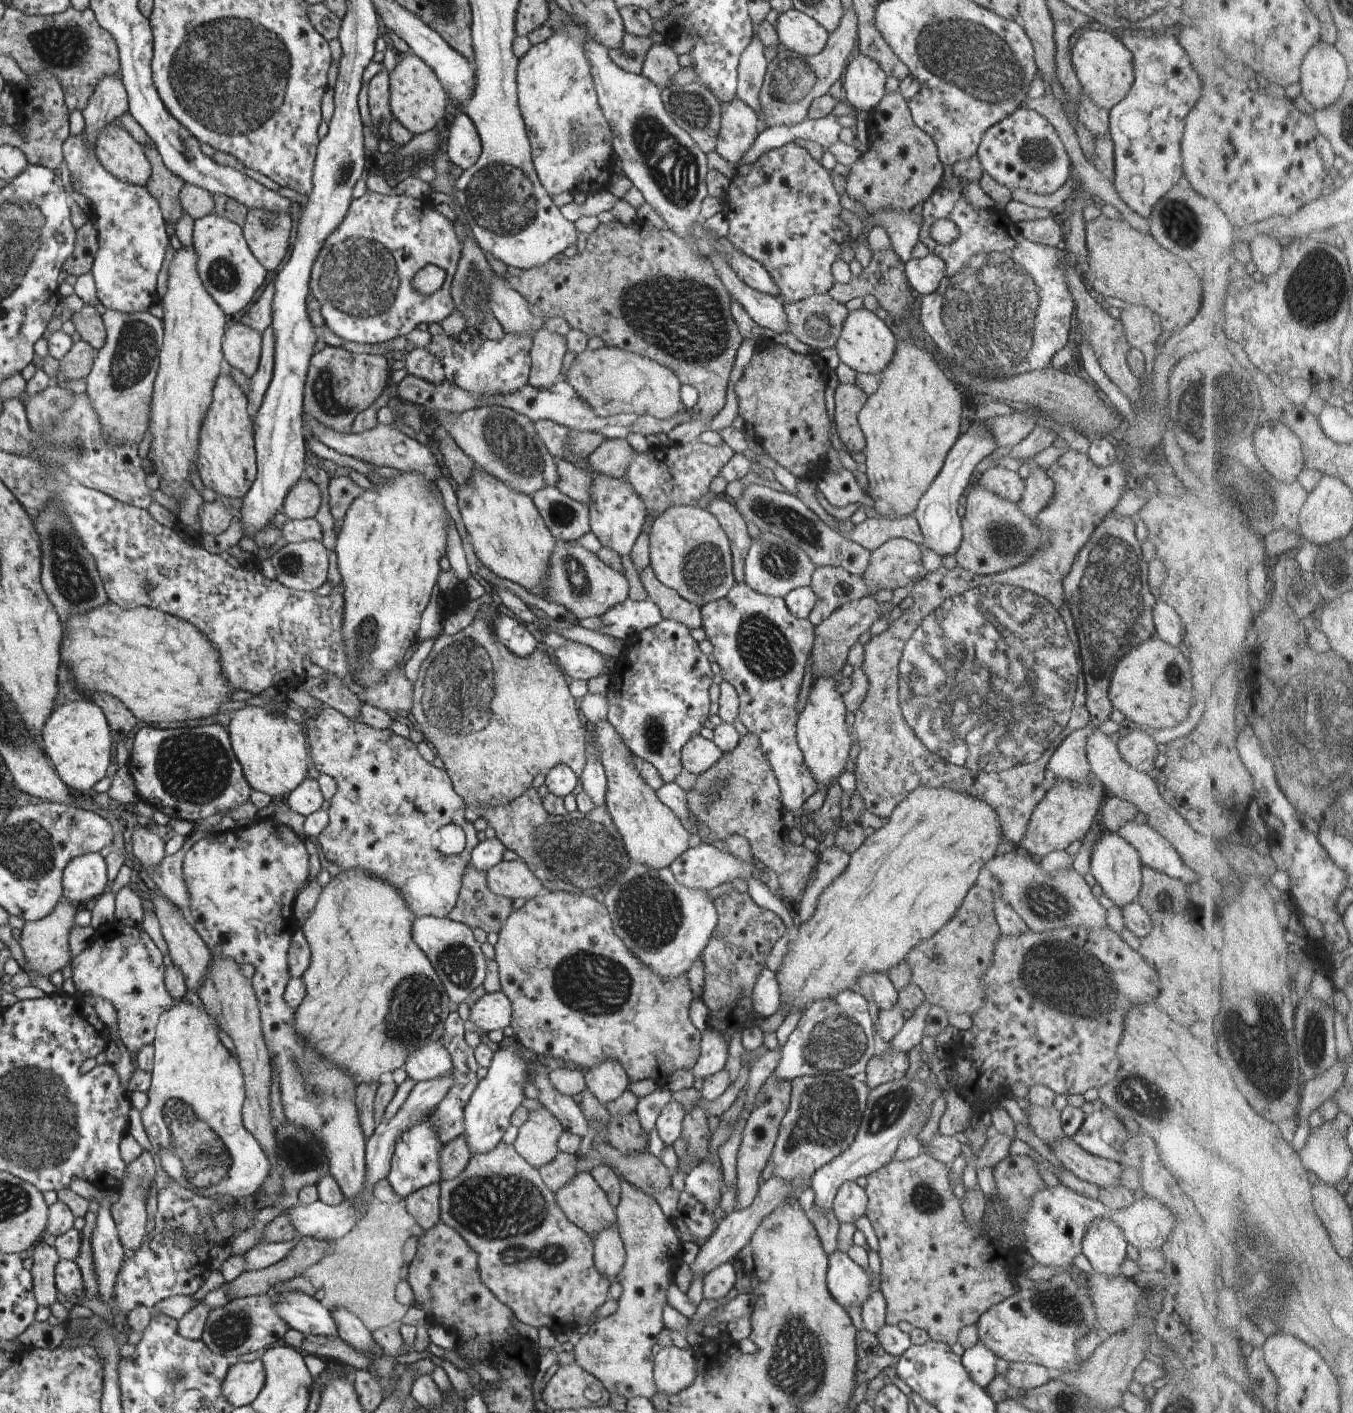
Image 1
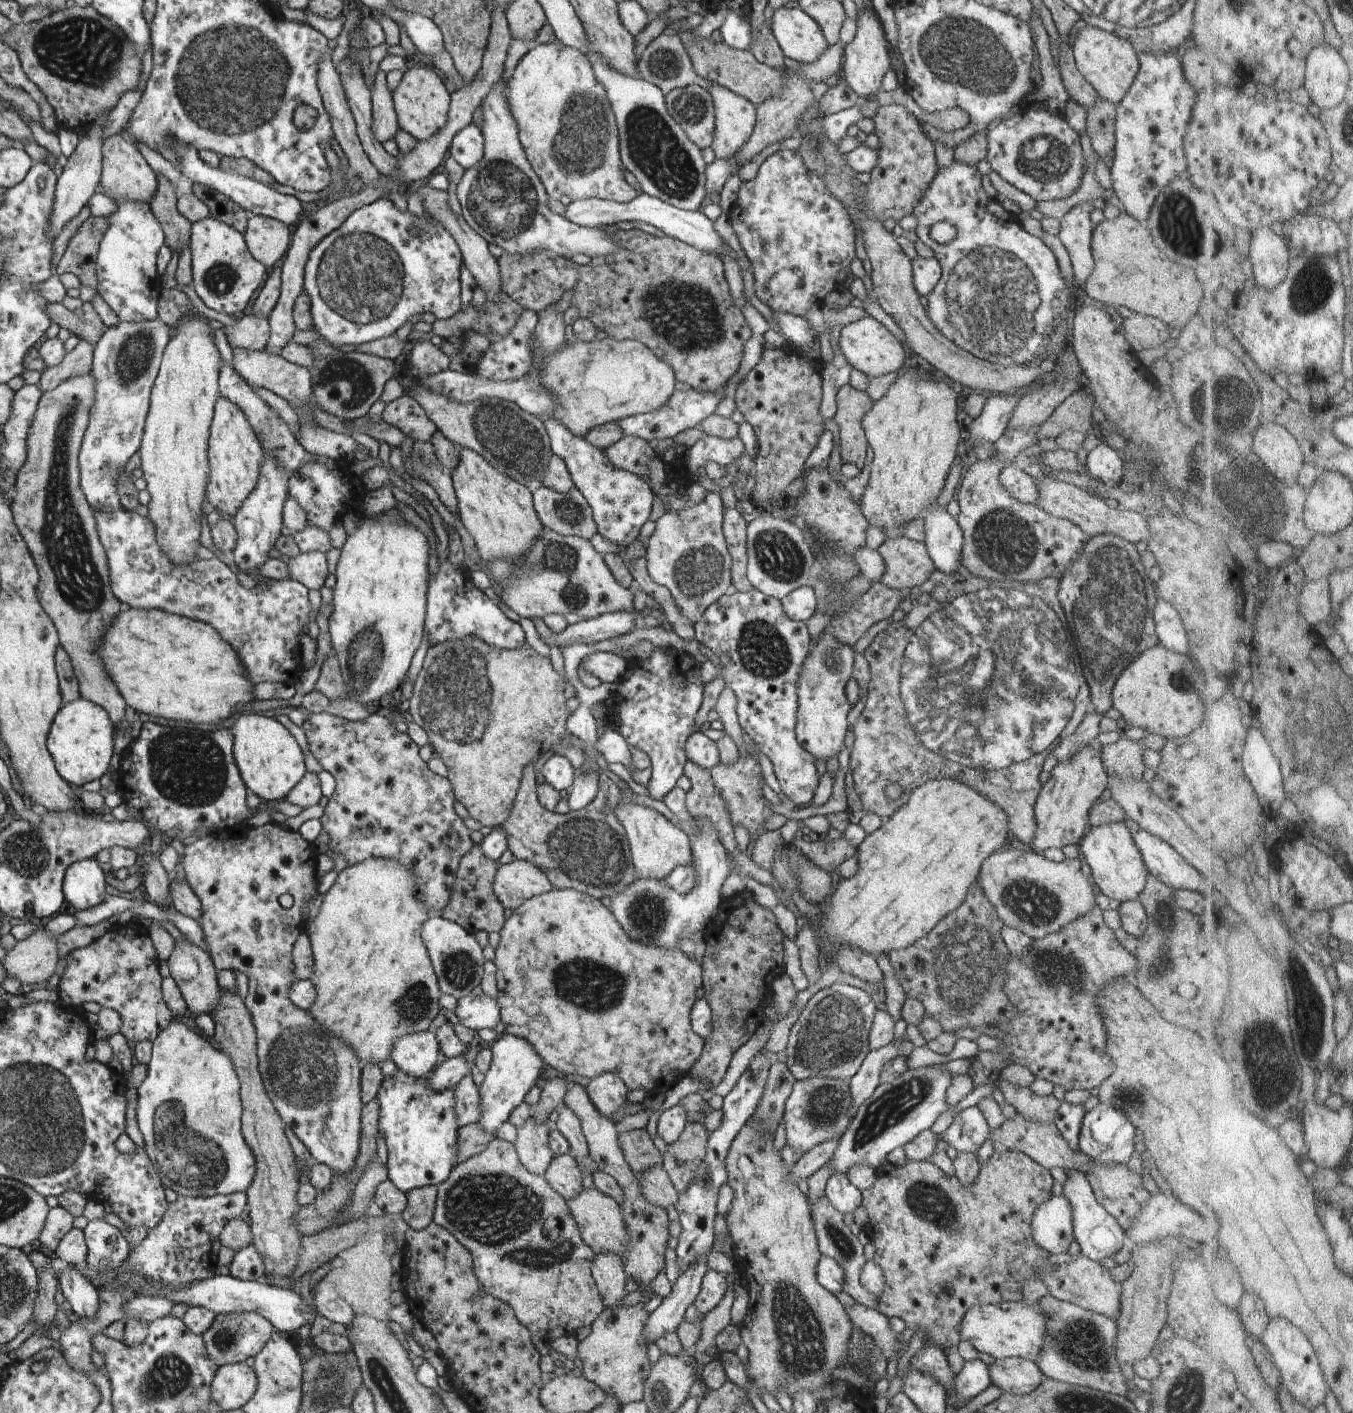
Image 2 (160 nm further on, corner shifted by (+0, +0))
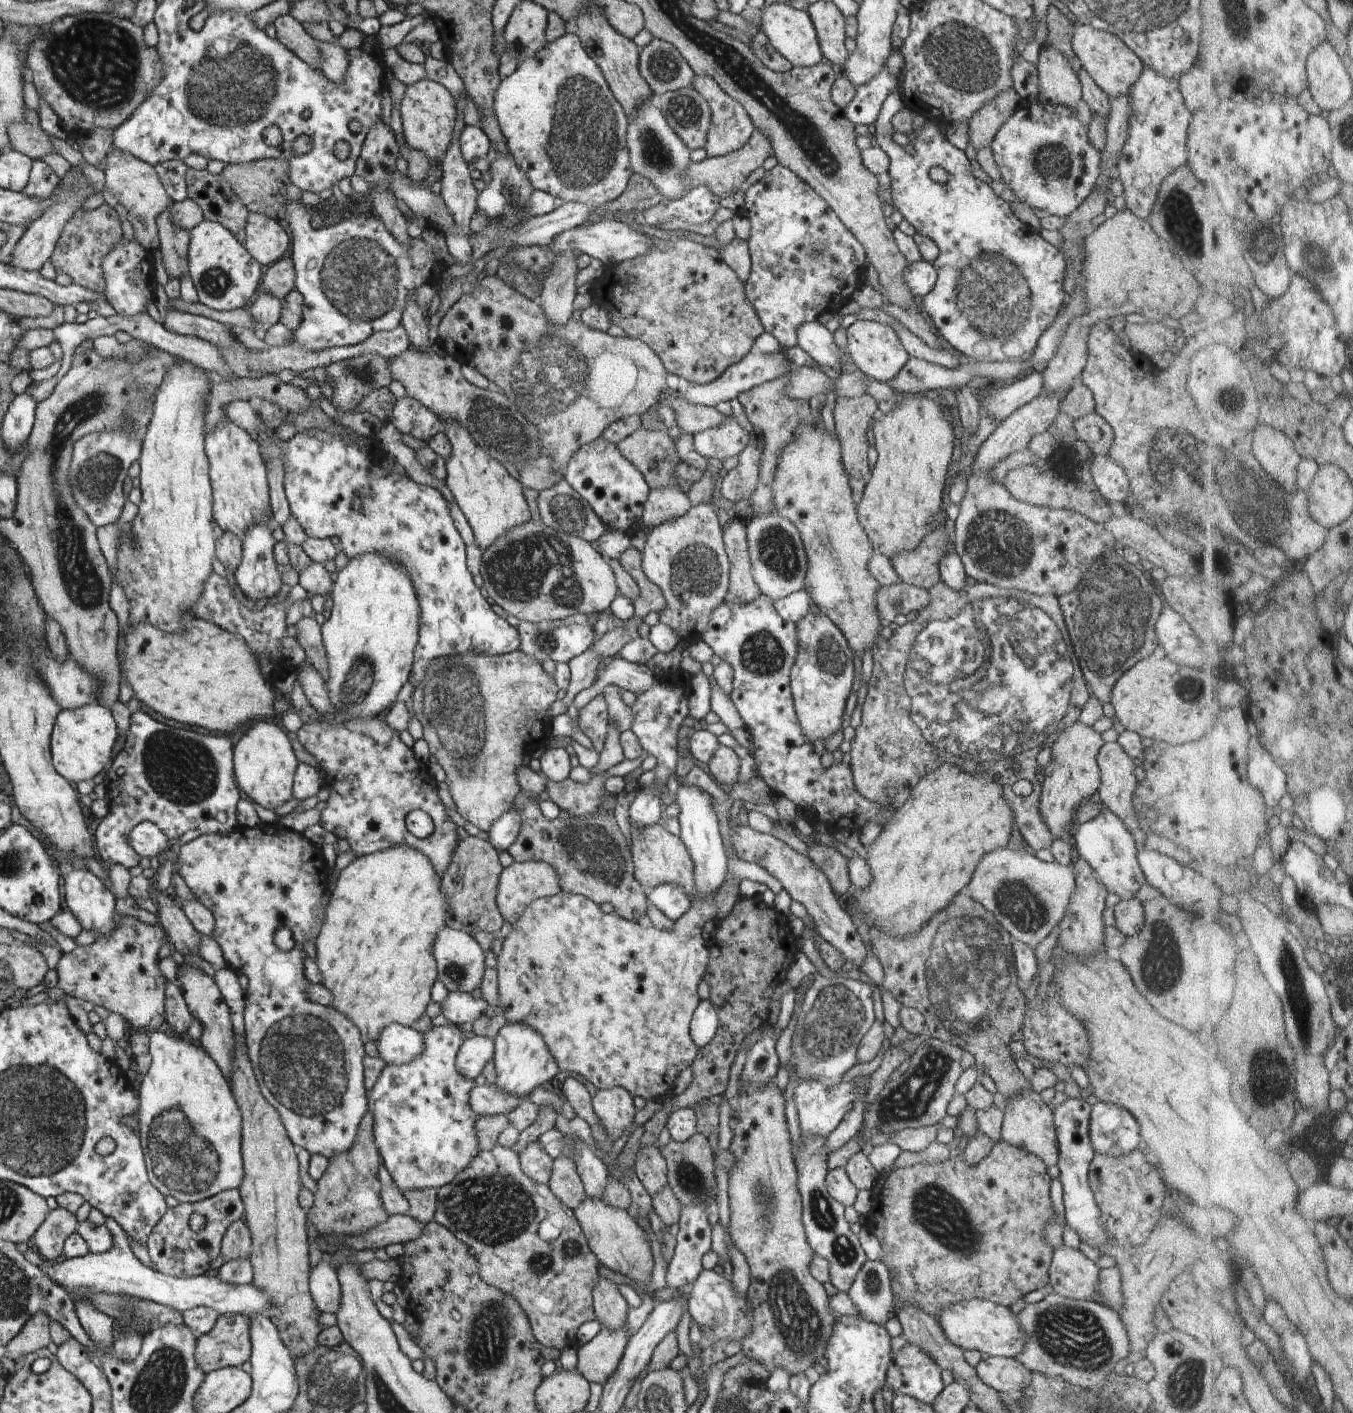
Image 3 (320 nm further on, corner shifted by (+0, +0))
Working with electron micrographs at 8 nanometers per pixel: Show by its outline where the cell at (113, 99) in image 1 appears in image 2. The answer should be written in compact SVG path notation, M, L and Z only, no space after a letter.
M108 113L98 117L94 124L85 130L89 135L78 143L77 150L67 158L67 163L63 167L61 178L58 179L57 198L53 200L52 231L49 232L49 236L54 239L100 189L103 159L102 127L107 115Z

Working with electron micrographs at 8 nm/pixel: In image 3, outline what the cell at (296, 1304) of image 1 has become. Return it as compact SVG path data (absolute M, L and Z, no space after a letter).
M106 1217L105 1226L111 1232L113 1245L110 1250L102 1254L87 1253L85 1256L70 1258L64 1262L50 1264L49 1261L42 1262L39 1268L50 1276L54 1282L59 1284L64 1290L72 1294L73 1297L84 1298L94 1294L129 1295L138 1299L152 1300L157 1304L170 1306L184 1313L186 1310L198 1308L200 1306L212 1308L219 1315L229 1314L263 1314L266 1315L268 1308L272 1306L272 1300L268 1294L260 1292L251 1284L226 1284L220 1278L214 1276L197 1275L189 1278L175 1278L171 1275L164 1275L159 1271L142 1264L132 1253L128 1236L124 1230L113 1219Z

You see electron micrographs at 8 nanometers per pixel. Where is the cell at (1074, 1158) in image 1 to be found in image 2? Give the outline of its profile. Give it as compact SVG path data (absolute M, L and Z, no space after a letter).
M1016 1114L1013 1118L1006 1118L1003 1124L993 1131L993 1137L996 1140L995 1146L1002 1149L1008 1146L1008 1140L1012 1140L1014 1149L1021 1153L1026 1153L1030 1158L1033 1158L1047 1169L1060 1166L1066 1172L1068 1170L1080 1170L1086 1173L1090 1166L1091 1160L1089 1156L1081 1150L1072 1149L1053 1122L1034 1122Z

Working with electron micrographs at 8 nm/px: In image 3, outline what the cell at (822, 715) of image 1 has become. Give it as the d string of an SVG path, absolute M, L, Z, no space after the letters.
M811 612L808 613L796 623L796 628L798 628L798 656L796 656L796 662L790 670L790 687L796 716L800 724L800 730L802 730L802 736L810 744L814 744L816 740L825 742L840 729L843 730L846 702L848 696L853 692L855 654L844 634L833 624L831 618L823 613L819 616L815 616Z

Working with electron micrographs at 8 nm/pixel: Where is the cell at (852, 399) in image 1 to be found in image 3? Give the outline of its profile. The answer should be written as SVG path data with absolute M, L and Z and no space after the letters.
M868 393L853 397L839 395L834 408L834 421L836 421L836 433L841 446L841 456L845 472L852 478L863 480L869 471L867 452L870 447L868 443L868 428L871 420L879 415L877 401Z

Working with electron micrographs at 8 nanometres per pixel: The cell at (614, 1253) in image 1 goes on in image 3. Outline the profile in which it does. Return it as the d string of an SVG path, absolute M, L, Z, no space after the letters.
M599 1276L593 1289L593 1310L601 1326L612 1331L622 1328L627 1322L628 1304L610 1279Z

